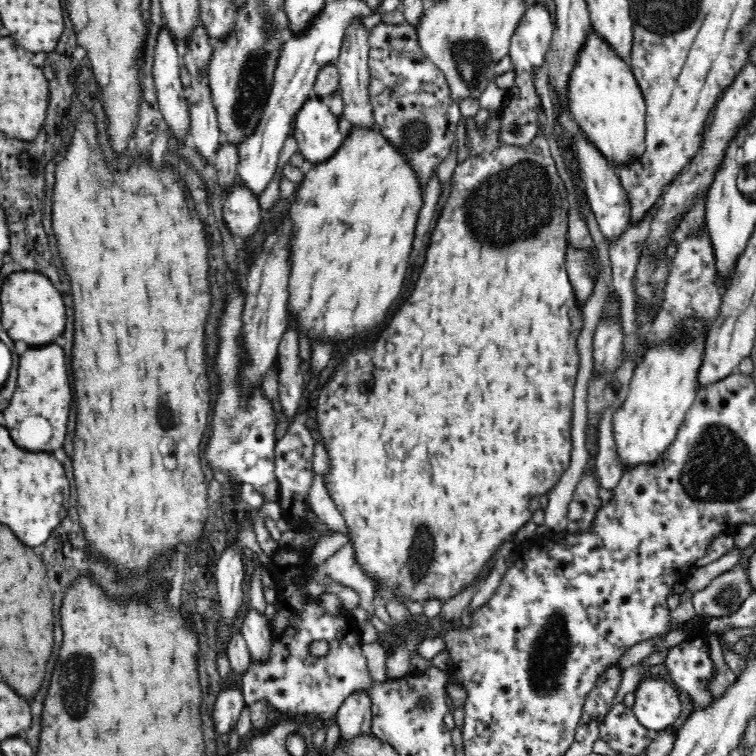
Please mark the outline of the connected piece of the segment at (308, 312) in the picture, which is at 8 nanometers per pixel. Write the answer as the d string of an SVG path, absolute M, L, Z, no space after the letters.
M353 126L350 134L345 138L342 145L330 157L330 160L320 164L313 165L308 172L306 172L304 179L300 183L298 195L294 203L290 204L287 210L288 218L292 221L293 238L290 246L290 276L288 276L288 309L287 320L292 325L298 327L298 335L300 332L307 332L310 342L316 339L328 341L328 343L335 344L339 340L346 340L346 338L362 338L368 336L366 332L374 334L378 328L384 326L384 322L388 320L388 314L392 310L392 304L398 300L398 294L402 290L402 284L406 280L406 272L408 275L410 269L408 262L410 262L410 252L412 252L412 245L416 235L416 220L420 214L420 208L424 204L424 190L420 187L420 179L416 175L412 164L407 160L402 151L398 150L396 145L392 145L382 134L377 127L374 128L359 128Z

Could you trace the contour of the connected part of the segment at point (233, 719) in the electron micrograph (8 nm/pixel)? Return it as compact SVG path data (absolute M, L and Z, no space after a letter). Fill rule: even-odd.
M238 686L221 689L213 706L216 734L229 732L234 736L235 726L245 706L247 704L245 703L244 695Z

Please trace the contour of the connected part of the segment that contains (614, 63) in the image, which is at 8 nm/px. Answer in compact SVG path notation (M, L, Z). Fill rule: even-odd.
M593 30L588 32L588 38L578 52L566 96L570 113L582 134L603 154L614 170L644 154L647 109L641 87L630 64L624 62Z

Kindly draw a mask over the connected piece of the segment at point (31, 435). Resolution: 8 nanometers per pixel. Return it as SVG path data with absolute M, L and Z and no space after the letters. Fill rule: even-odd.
M48 344L40 348L30 348L20 356L18 364L18 388L10 400L10 406L4 410L6 418L6 428L10 430L14 442L20 448L26 450L46 450L52 452L56 448L62 448L64 438L66 438L66 424L68 424L68 414L72 406L72 388L70 388L70 378L66 372L66 356L58 344Z

